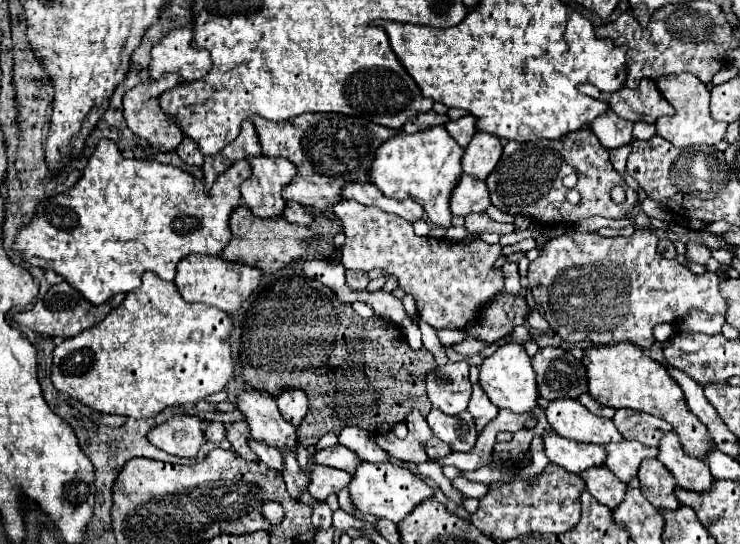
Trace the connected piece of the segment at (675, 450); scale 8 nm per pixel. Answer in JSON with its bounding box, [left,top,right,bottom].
[658,432,714,490]

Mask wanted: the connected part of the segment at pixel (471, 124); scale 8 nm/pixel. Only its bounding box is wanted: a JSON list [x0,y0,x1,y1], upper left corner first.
[444,116,476,148]

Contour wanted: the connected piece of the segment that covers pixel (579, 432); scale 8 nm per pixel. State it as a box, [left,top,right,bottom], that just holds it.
[546,398,624,444]

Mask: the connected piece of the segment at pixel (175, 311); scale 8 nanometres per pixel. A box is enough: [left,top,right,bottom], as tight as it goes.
[52,272,234,418]

